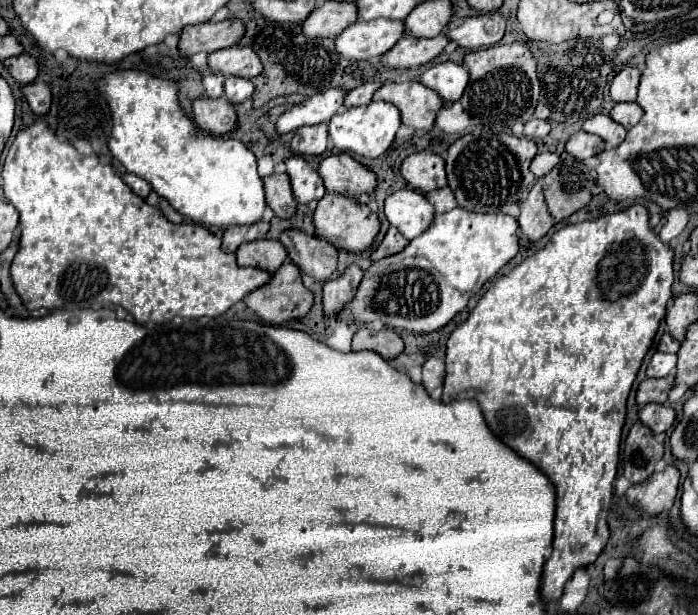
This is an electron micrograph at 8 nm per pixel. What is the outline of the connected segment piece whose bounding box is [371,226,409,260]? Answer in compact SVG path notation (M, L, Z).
M391 226L391 228L387 230L383 242L379 244L379 248L371 252L371 260L381 260L381 258L385 258L385 256L391 256L391 254L401 252L407 242L409 242L409 240L403 238L403 234L401 234L397 228Z

